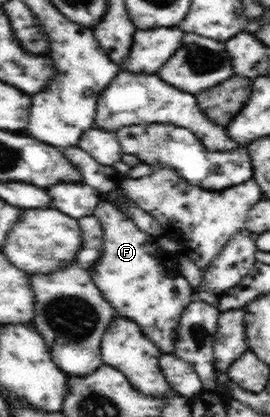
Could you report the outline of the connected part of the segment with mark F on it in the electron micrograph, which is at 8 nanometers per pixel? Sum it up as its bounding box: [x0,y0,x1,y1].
[91,201,195,354]

